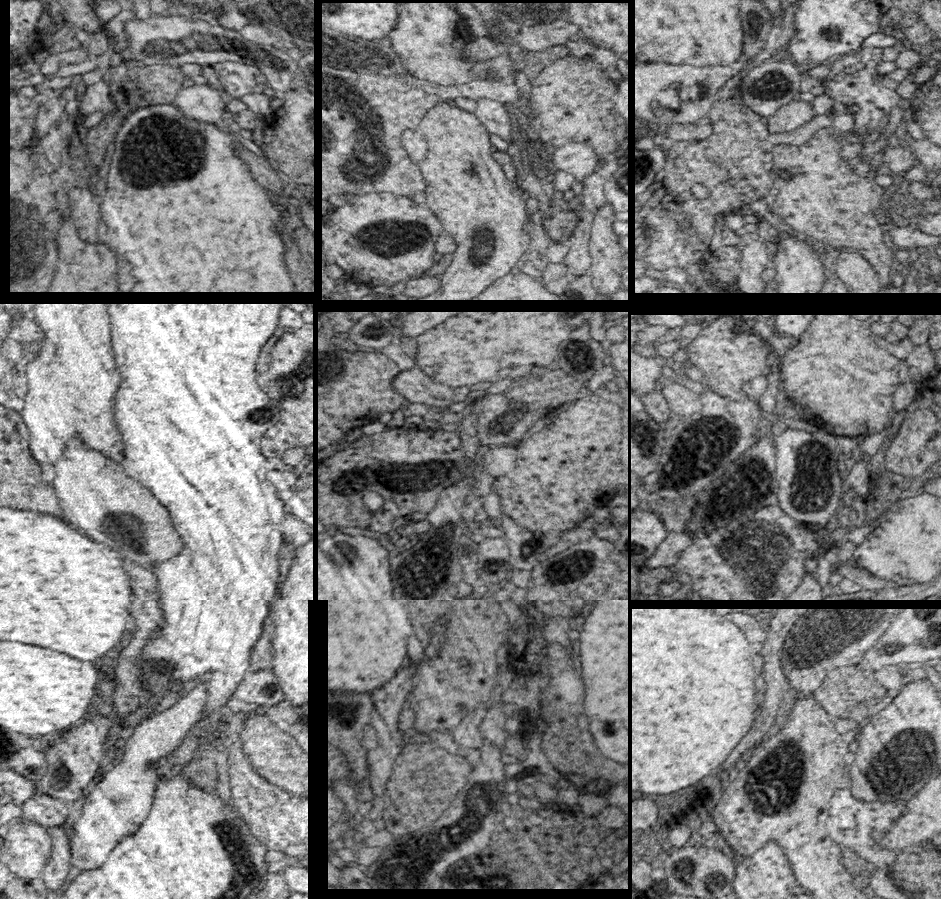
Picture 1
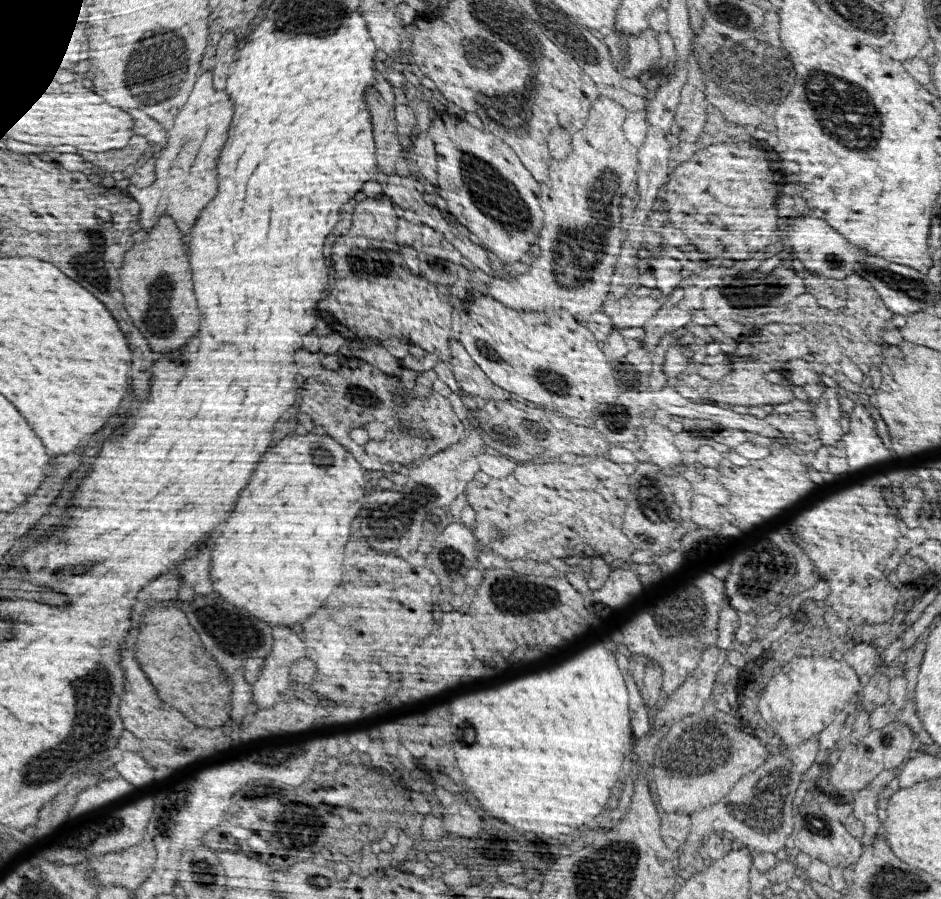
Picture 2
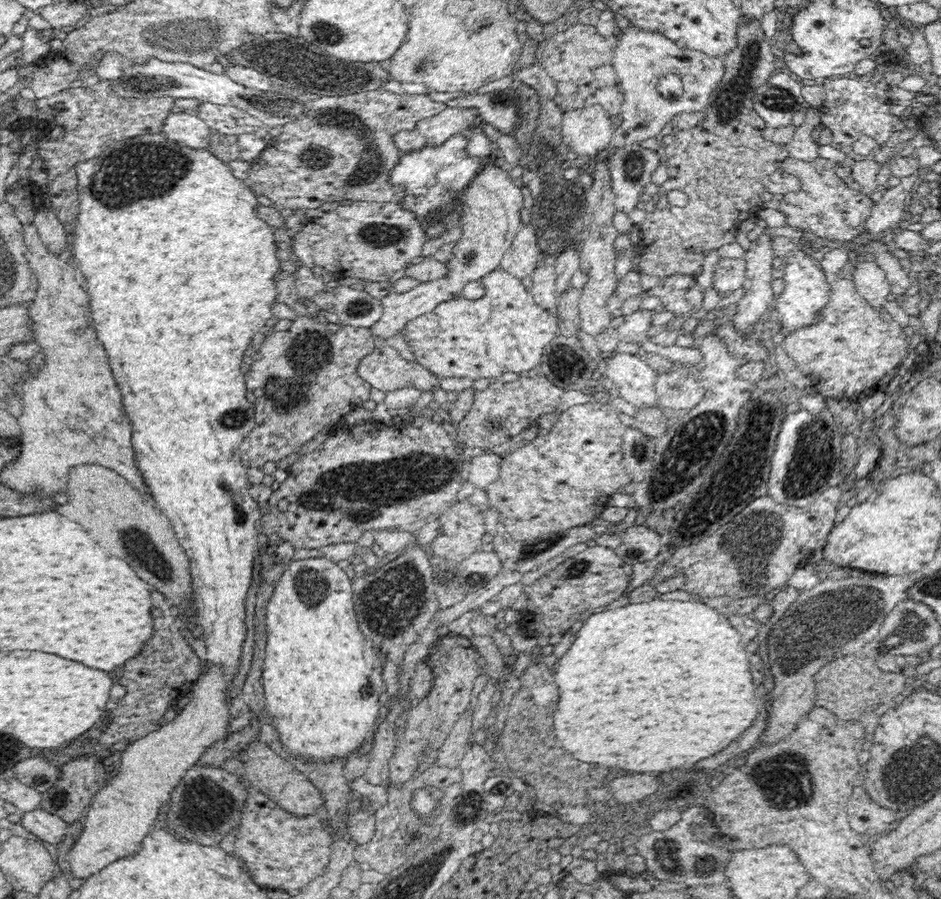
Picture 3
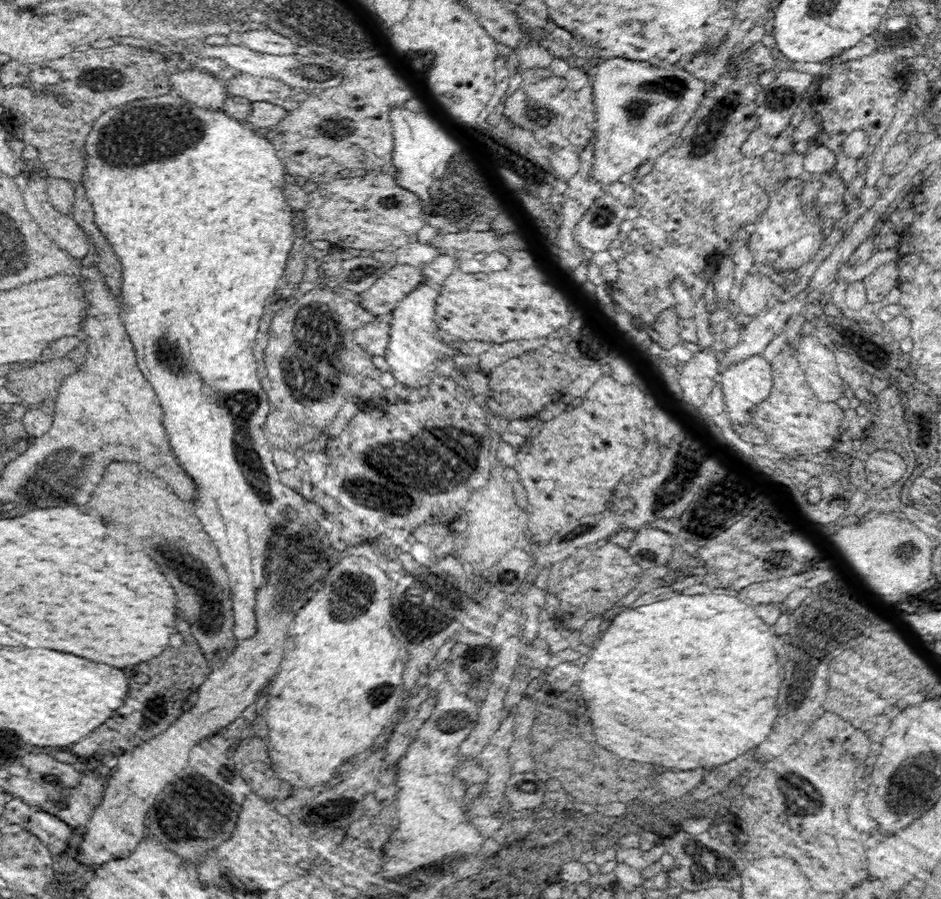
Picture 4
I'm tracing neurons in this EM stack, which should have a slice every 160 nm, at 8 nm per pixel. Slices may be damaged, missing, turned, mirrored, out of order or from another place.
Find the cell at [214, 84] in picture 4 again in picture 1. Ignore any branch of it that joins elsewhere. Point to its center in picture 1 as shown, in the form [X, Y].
[204, 103]

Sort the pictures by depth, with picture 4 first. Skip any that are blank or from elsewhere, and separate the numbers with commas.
4, 3, 1, 2

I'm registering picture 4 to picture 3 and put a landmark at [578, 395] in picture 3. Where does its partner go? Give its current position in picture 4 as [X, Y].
[606, 363]

